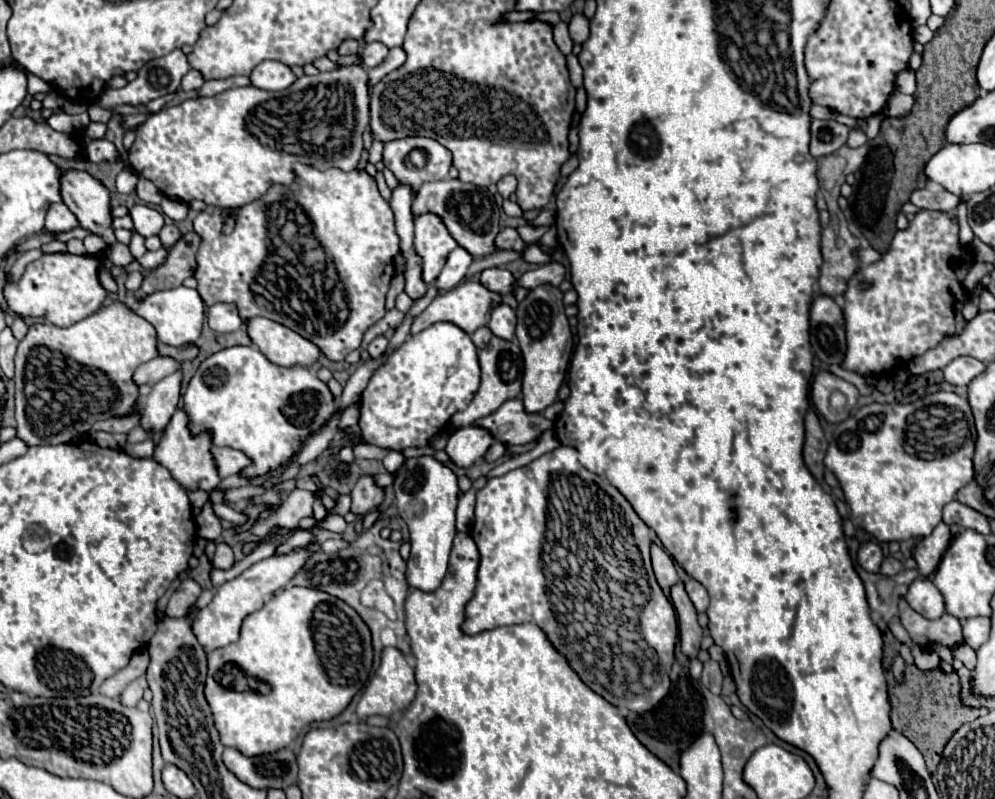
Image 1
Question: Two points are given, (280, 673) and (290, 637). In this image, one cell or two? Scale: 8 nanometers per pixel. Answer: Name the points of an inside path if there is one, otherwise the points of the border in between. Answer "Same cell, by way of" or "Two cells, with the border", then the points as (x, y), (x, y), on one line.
Same cell, by way of (292, 655)

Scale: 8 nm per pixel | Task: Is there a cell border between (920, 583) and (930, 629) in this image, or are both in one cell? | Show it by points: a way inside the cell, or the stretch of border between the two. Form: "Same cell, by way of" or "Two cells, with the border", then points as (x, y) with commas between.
Two cells, with the border (903, 595), (909, 606), (915, 612), (921, 614), (923, 618), (938, 620), (946, 613)

